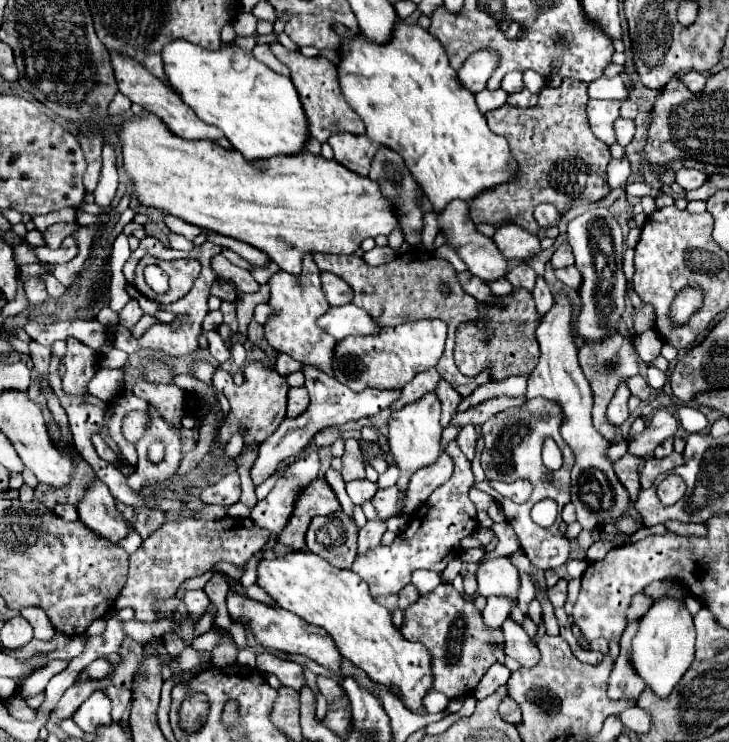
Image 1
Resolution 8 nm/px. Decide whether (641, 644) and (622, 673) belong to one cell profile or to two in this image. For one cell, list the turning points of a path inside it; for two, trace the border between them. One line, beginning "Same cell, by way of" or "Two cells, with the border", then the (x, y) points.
Two cells, with the border (639, 620), (638, 630), (633, 636), (629, 648), (629, 660), (631, 660), (636, 673), (644, 680), (645, 688)

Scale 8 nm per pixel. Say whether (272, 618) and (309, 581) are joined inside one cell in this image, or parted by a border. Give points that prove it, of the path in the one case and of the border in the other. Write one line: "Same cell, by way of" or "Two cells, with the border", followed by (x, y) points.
Two cells, with the border (278, 607), (297, 615), (310, 625), (325, 629), (326, 633), (334, 640), (334, 645), (336, 645), (336, 649), (343, 658)

